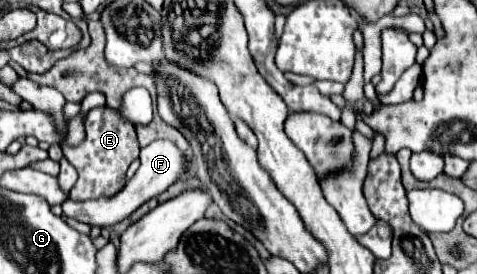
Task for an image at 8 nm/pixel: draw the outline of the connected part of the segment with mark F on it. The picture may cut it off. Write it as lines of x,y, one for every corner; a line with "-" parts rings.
156,140
144,148
140,148
140,168
134,174
132,180
126,182
126,186
112,198
100,198
100,200
86,200
86,202
74,202
74,200
66,200
62,204
62,210
68,218
76,218
80,222
86,222
90,226
110,226
116,224
124,218
128,218
136,208
140,208
146,200
162,194
168,186
172,186
174,182
178,182
184,172
190,166
190,158
170,140

